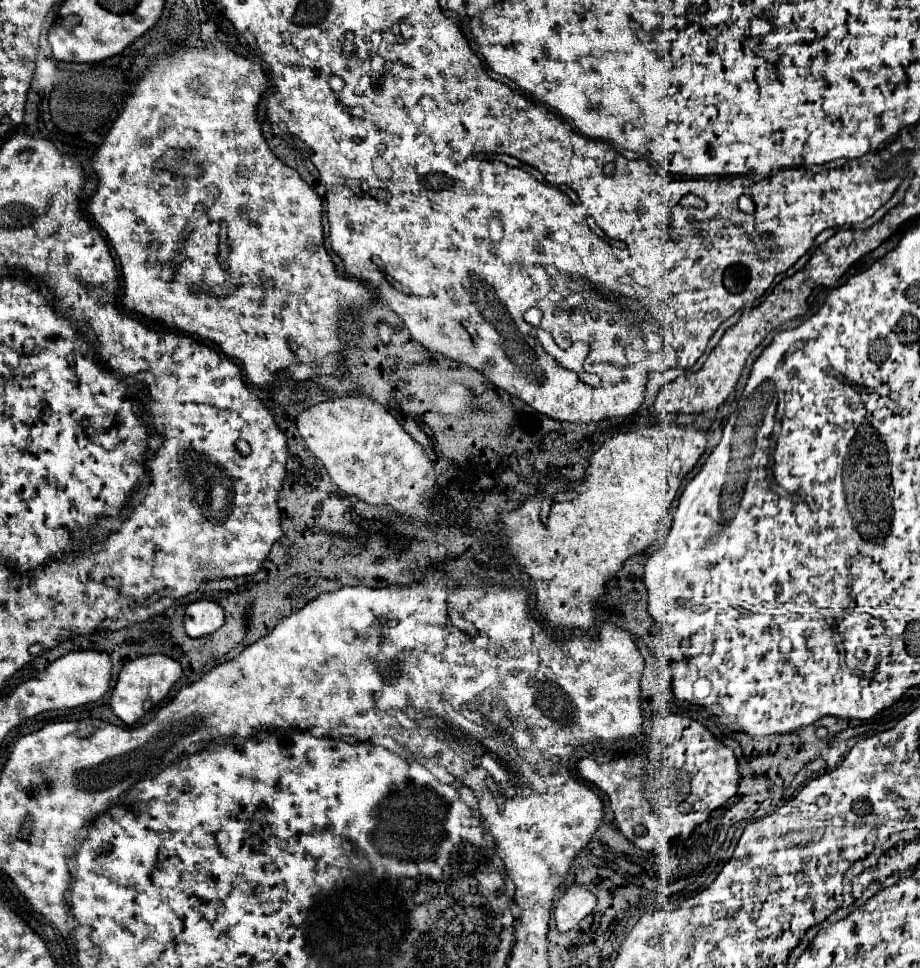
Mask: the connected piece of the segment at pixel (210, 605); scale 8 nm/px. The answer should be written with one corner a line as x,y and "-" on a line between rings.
194,601
186,607
184,629
190,637
204,637
224,625
224,611
214,601

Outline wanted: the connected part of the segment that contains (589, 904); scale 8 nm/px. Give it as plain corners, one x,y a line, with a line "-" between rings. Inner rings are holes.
570,885
554,907
558,931
570,931
596,907
596,897
584,885

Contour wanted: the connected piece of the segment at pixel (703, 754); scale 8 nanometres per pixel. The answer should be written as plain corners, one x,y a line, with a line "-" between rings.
654,713
652,735
646,737
642,745
648,745
650,773
644,772
642,756
633,753
607,763
597,762
595,755
589,755
580,760
577,767
585,780
582,784
587,783
600,798
608,797
617,828
624,837
642,851
662,855
670,851
674,839
688,839
696,825
706,821
716,807
736,795
740,765
734,751
718,741
702,723
678,713
664,717

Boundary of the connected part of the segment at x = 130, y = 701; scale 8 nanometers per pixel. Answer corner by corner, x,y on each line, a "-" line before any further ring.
144,655
144,657
138,657
134,661
128,661
118,675
118,683
116,683
112,697
110,697
112,711
126,725
136,723
144,715
144,701
150,701
152,705
162,703
168,697
172,685
180,679
180,675
182,675
180,663
166,657
166,655

